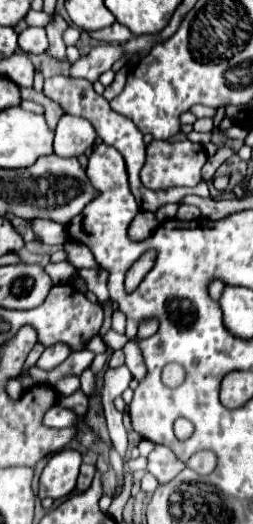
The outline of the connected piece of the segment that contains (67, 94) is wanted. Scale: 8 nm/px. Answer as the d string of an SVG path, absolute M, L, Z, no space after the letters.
M50 77L50 79L44 81L44 95L50 97L52 101L60 103L66 113L78 115L78 117L86 117L86 119L94 125L98 137L100 137L106 145L110 145L110 147L114 147L114 149L118 149L118 151L122 153L122 157L124 157L124 161L126 161L126 169L128 169L130 191L132 191L132 195L136 197L136 203L138 203L140 209L156 213L156 211L158 211L162 205L166 205L166 203L180 203L184 195L190 195L190 193L196 193L196 195L202 195L202 197L208 195L206 183L200 183L198 187L174 187L174 193L170 193L170 191L152 191L152 189L146 189L140 179L140 169L144 167L144 161L146 161L146 145L144 145L144 141L142 141L142 133L136 129L136 125L134 125L130 119L126 119L126 117L118 115L116 111L112 111L110 103L108 103L102 95L98 95L98 93L92 89L92 83L90 83L90 81L72 79L72 77Z

